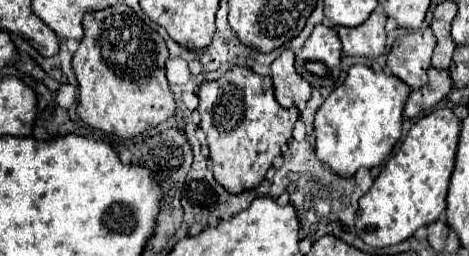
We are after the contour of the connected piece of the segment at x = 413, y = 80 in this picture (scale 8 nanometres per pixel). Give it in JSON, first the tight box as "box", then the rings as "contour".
{"box":[387,29,435,89],"contour":[[[431,29],[397,37],[387,55],[387,67],[411,89],[421,89],[427,85],[427,69],[431,67],[433,49],[435,35]]]}

